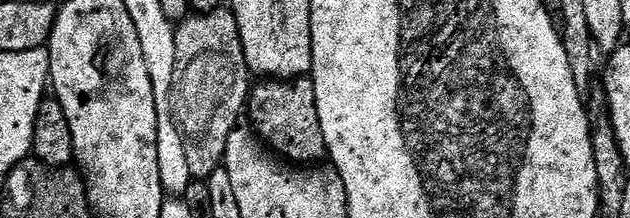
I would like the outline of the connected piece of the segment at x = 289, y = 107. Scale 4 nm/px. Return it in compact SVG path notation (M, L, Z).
M265 79L257 88L255 85L251 89L246 116L261 141L285 161L296 166L312 166L325 159L328 147L322 134L322 122L318 118L318 106L311 79Z

